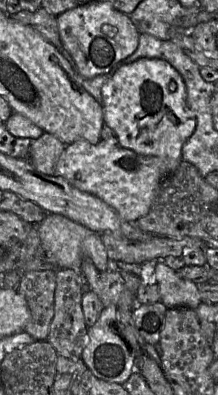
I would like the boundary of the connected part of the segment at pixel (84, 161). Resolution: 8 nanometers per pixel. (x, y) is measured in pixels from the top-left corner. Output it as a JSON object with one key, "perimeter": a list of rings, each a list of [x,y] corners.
{"perimeter":[[[116,136],[107,140],[101,139],[94,145],[85,140],[76,140],[66,145],[56,164],[54,176],[63,177],[75,188],[100,198],[112,207],[122,220],[128,222],[136,222],[149,212],[156,193],[165,178],[164,162],[161,159],[121,147]]]}

